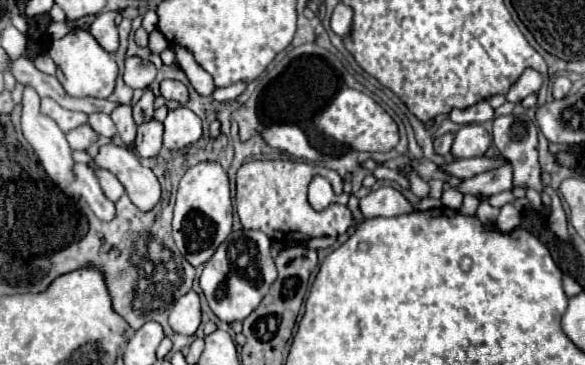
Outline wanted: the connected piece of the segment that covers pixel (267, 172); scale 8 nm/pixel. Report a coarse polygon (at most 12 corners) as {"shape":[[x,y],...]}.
{"shape":[[251,160],[236,175],[243,228],[283,244],[339,236],[343,204],[313,210],[313,176],[341,194],[337,172],[293,160]]}

